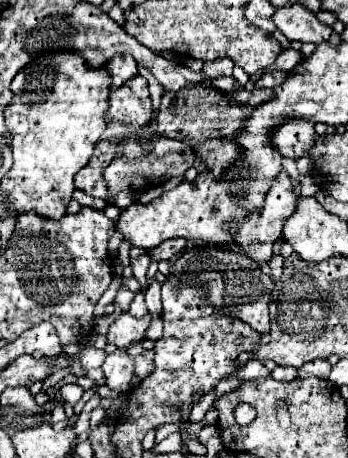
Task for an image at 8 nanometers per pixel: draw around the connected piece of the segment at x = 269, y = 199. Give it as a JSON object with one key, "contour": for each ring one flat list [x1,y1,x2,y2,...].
{"contour":[[282,170,278,174,278,178,274,178,274,186,270,188,270,192,266,194,266,204,260,212,254,212,248,216,246,222,242,222,240,230,236,232,234,240,238,244,238,250,244,252,248,258,252,258,256,264,260,262,268,262,272,258,272,246,274,242,282,236,282,228,284,228,284,222,294,214,296,210,296,196,292,192,292,182,290,182,290,176]]}

